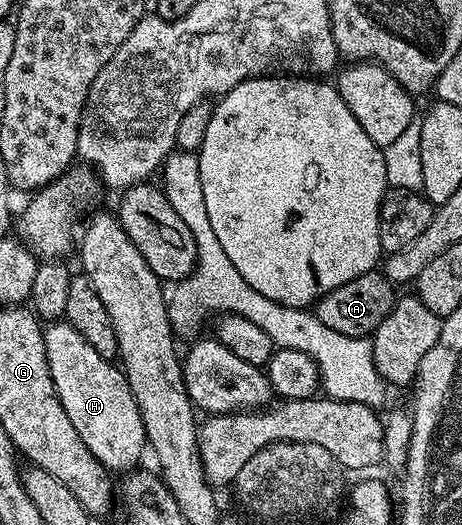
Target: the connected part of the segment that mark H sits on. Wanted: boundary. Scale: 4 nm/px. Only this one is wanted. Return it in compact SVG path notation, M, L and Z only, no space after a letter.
M50 322L45 325L46 353L56 394L64 406L76 434L84 438L84 446L111 473L125 474L139 467L138 459L148 445L144 434L144 422L132 398L132 390L126 381L126 373L117 363L100 358L84 337L65 322Z

